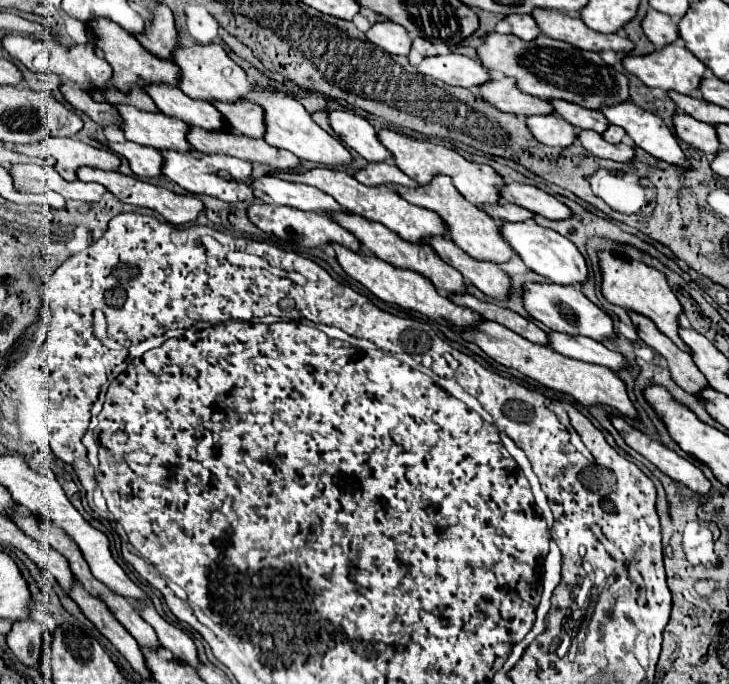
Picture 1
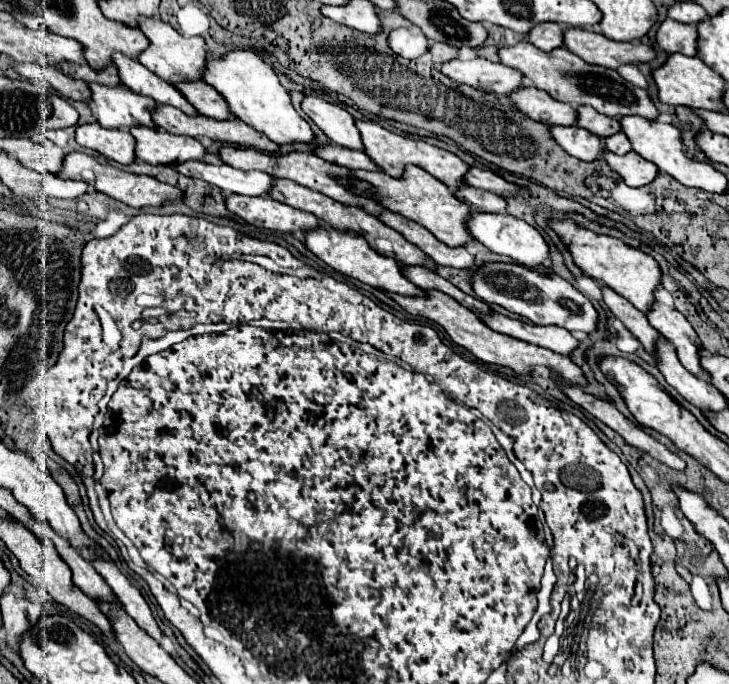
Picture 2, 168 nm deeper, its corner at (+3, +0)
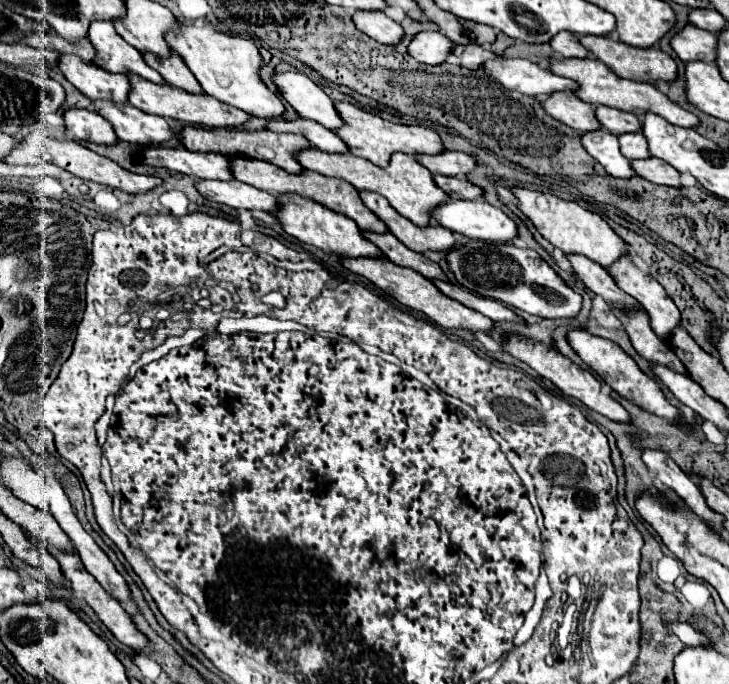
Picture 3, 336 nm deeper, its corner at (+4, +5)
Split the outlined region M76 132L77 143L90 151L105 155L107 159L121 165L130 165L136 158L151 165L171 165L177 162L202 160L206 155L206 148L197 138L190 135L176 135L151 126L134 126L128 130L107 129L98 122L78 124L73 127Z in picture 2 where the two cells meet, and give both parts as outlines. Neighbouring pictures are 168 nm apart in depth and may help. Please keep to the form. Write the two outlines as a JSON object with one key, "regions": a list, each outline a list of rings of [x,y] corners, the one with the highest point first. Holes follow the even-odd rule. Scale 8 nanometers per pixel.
{"regions":[[[[98,122],[78,124],[73,127],[77,143],[90,151],[105,155],[121,165],[130,165],[135,156],[135,140],[128,130],[107,129]]],[[[151,126],[128,129],[135,140],[135,156],[151,165],[171,165],[177,162],[202,160],[206,148],[197,138],[176,135]]]]}

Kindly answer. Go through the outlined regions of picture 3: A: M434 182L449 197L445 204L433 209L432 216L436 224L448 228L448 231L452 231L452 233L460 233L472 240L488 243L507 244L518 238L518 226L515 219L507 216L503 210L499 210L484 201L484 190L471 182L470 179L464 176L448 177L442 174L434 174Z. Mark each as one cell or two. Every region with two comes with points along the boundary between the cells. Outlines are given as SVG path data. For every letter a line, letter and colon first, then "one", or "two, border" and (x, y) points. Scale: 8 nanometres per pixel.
A: two, border (449, 199), (466, 199), (482, 199)

